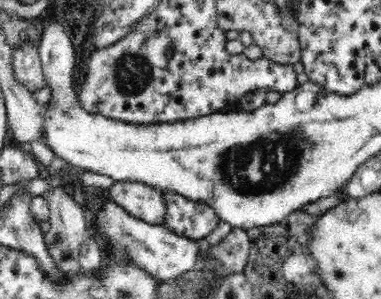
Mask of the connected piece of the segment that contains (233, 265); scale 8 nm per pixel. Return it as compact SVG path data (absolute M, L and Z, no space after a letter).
M232 228L229 234L213 248L203 248L203 252L213 254L221 264L221 276L232 275L233 272L244 272L249 258L251 240L243 228Z

